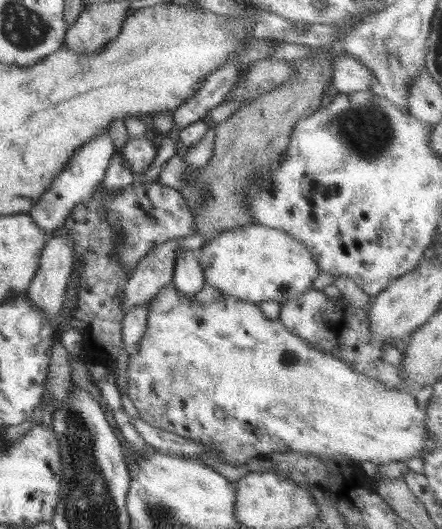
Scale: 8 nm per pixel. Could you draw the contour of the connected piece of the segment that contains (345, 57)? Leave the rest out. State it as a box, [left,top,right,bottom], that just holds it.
[332,53,378,94]

